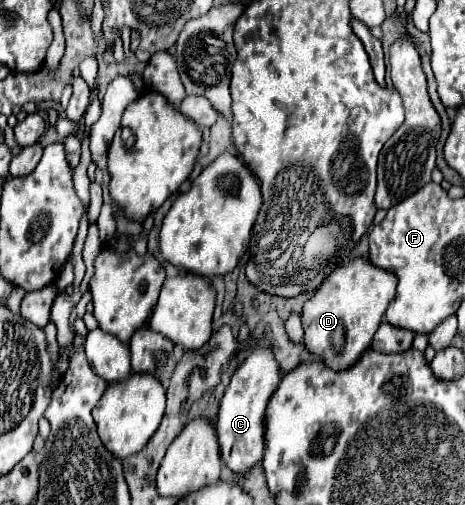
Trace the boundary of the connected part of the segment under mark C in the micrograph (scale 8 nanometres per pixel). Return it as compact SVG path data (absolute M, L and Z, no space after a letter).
M257 347L245 361L235 369L231 383L225 389L221 407L217 413L217 439L221 447L221 457L227 467L235 473L247 473L251 467L261 463L263 457L263 433L265 433L265 409L281 381L279 363L269 347Z

